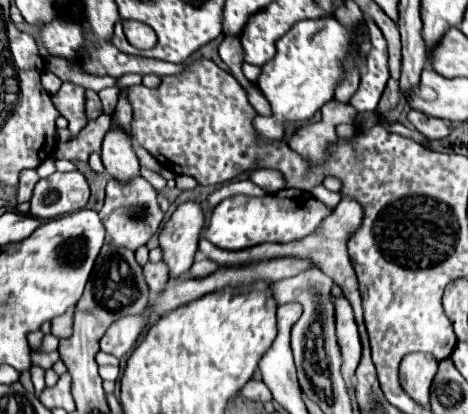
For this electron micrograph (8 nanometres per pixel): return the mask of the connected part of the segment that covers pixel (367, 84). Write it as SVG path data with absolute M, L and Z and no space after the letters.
M368 20L368 34L370 34L370 54L368 56L368 72L360 78L360 88L352 96L350 104L358 112L372 112L378 106L382 90L390 78L388 74L388 52L386 42L380 28Z

